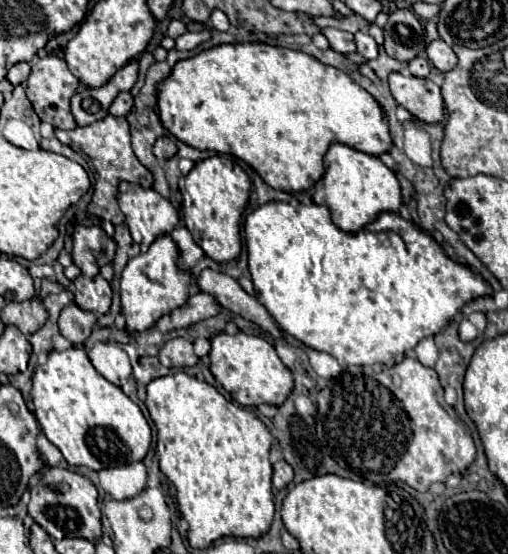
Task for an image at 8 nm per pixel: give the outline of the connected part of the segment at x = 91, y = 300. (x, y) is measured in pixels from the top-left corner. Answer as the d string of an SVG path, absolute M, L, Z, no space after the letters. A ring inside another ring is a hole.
M79 275L75 281L75 303L93 313L107 313L111 307L111 287L109 283L97 275L95 279L87 279Z

